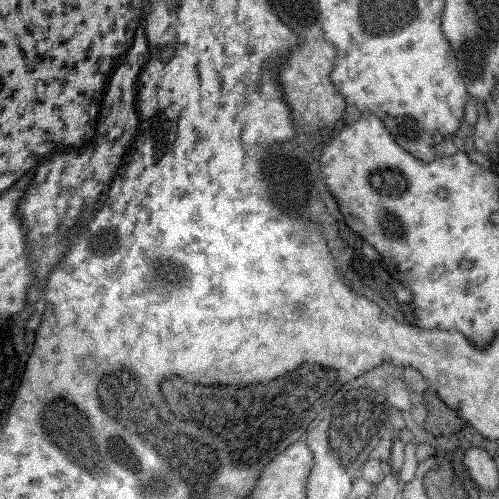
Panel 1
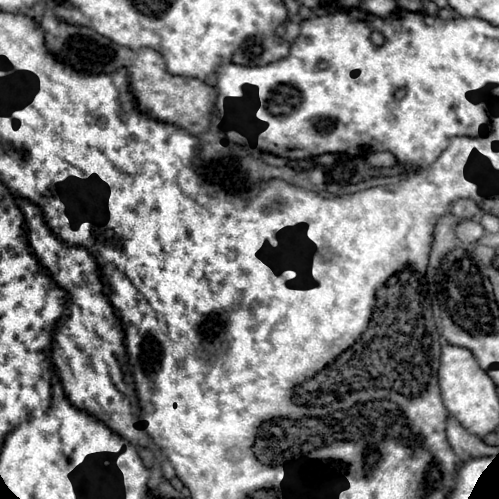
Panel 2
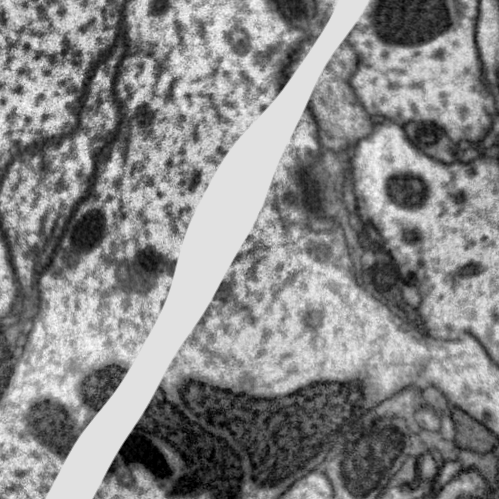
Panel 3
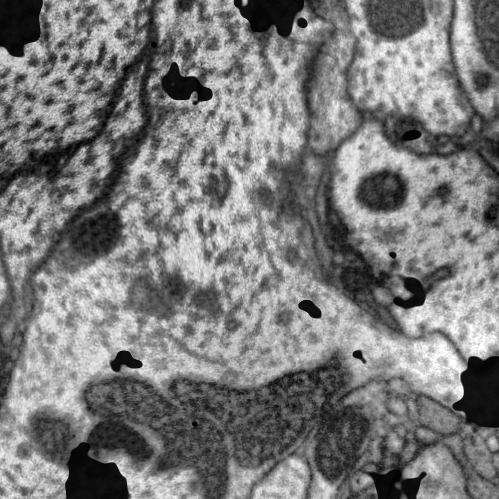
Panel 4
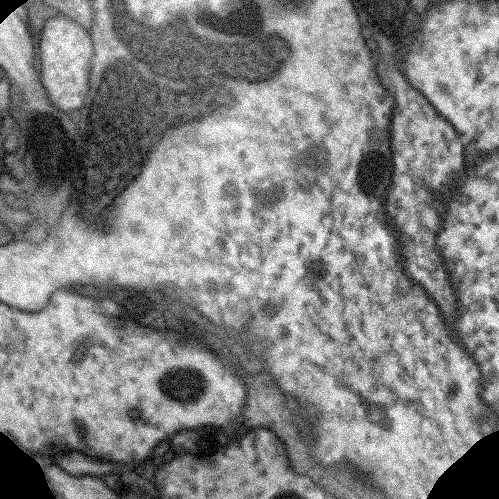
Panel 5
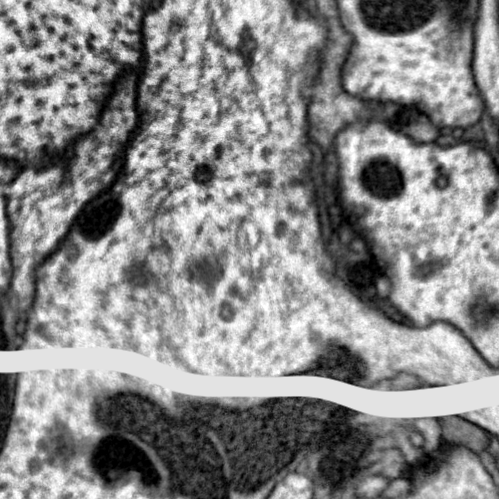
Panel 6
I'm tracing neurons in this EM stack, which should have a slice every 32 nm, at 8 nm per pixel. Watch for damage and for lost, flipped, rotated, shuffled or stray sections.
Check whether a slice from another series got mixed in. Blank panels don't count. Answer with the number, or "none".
none

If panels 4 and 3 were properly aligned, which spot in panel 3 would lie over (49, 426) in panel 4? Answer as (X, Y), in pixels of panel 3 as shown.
(49, 414)

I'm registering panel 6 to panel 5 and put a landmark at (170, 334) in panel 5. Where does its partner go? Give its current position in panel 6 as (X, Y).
(355, 229)

